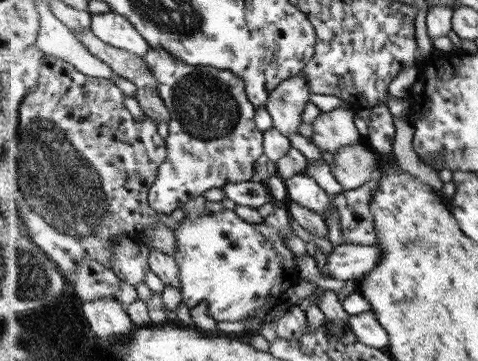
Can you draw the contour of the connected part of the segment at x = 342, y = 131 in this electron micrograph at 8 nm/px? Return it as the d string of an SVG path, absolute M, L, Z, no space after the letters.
M337 108L330 113L320 113L312 125L312 141L324 152L333 155L346 145L354 145L360 139L358 129L354 127L354 111Z

